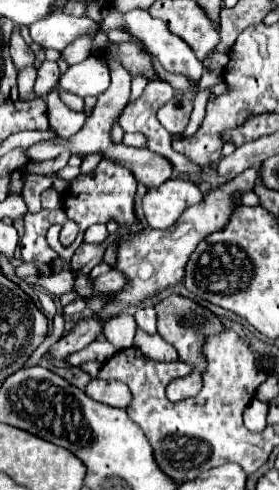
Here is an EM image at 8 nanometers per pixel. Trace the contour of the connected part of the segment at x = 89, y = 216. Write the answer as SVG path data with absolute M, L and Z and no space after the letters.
M103 159L97 167L97 171L93 175L85 175L83 179L75 181L71 189L67 189L65 193L65 213L71 221L75 221L79 226L79 233L75 241L69 245L69 247L63 247L59 243L59 233L61 233L61 227L51 227L49 233L47 233L47 241L49 245L59 253L63 255L65 262L70 262L71 257L75 253L75 249L83 243L83 236L85 231L91 227L91 225L97 223L109 223L109 221L115 221L119 227L127 227L127 231L123 235L119 235L105 251L105 257L103 261L109 265L109 267L115 267L117 263L117 249L119 249L119 243L127 241L129 237L135 237L143 231L143 225L141 221L137 219L135 215L135 209L133 209L133 199L135 199L135 191L137 191L137 183L135 183L135 177L125 169L125 167L119 167L107 159Z

